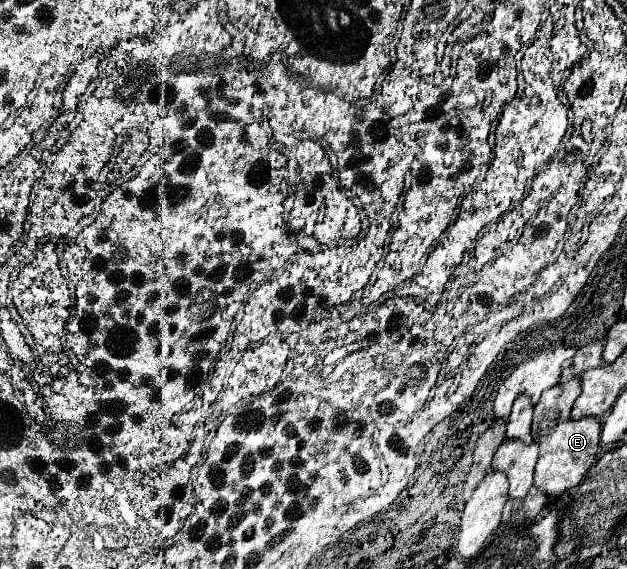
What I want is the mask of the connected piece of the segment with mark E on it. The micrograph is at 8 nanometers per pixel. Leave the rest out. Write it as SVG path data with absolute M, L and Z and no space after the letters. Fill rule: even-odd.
M573 378L565 384L557 384L545 390L535 404L533 414L533 440L539 444L539 460L535 466L535 486L547 496L561 496L565 490L577 486L589 468L595 464L599 454L601 424L597 418L571 420L571 408L581 394L581 380Z

